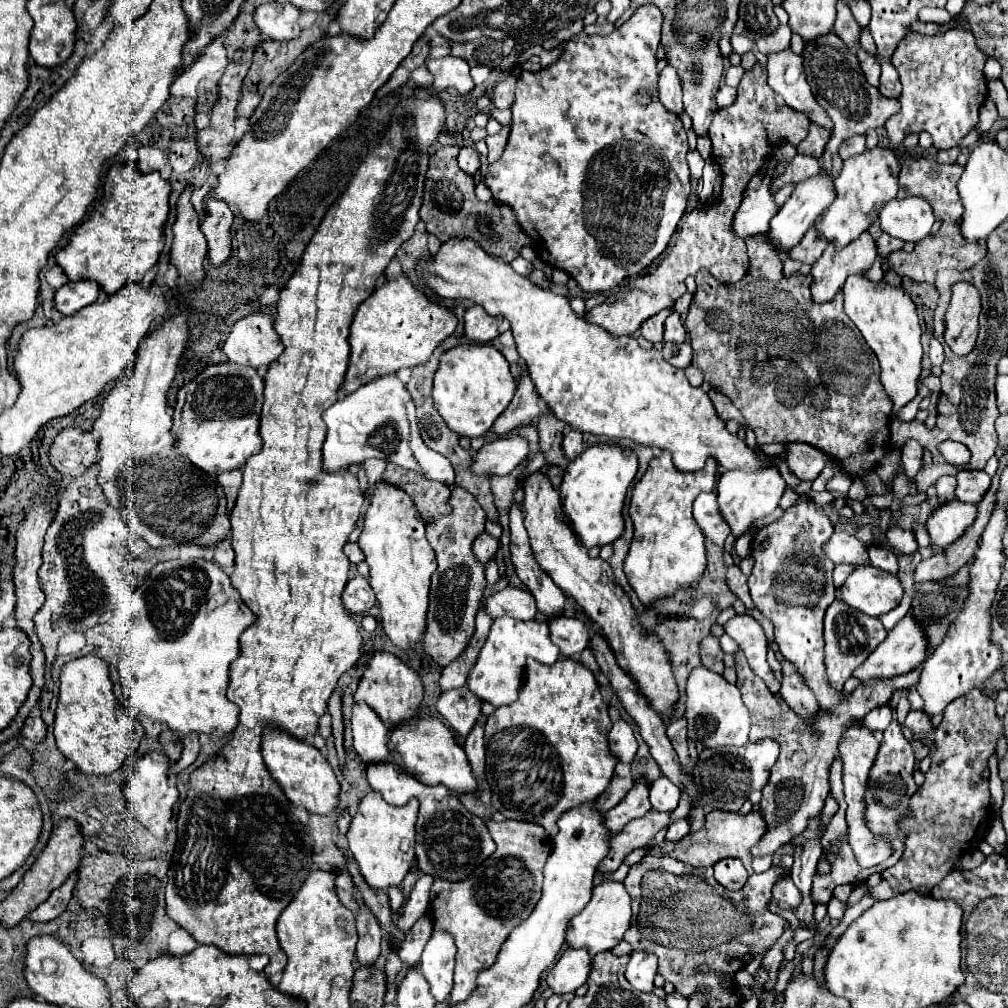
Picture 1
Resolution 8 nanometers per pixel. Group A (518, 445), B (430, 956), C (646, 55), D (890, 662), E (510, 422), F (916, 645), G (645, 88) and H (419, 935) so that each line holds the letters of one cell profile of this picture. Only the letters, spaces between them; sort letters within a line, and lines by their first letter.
A
B
C G
D F
E
H

